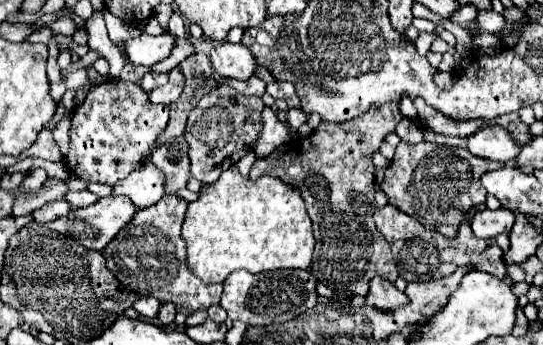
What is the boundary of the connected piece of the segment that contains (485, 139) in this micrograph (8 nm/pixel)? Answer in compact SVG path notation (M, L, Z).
M501 125L483 127L469 137L467 149L483 159L511 163L521 151L521 143Z

